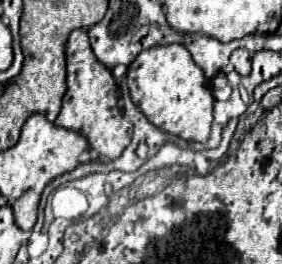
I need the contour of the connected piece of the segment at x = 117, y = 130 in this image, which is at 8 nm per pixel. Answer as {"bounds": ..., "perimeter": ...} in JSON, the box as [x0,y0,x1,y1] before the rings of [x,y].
{"bounds":[55,29,133,163],"perimeter":[[[83,29],[71,31],[65,45],[65,57],[67,57],[67,91],[63,97],[61,113],[55,119],[55,125],[81,133],[87,139],[89,147],[97,151],[99,161],[111,163],[131,143],[133,133],[131,121],[127,121],[119,111],[115,79],[111,71],[103,67],[103,63],[99,63],[97,57],[93,55],[87,31]]]}

